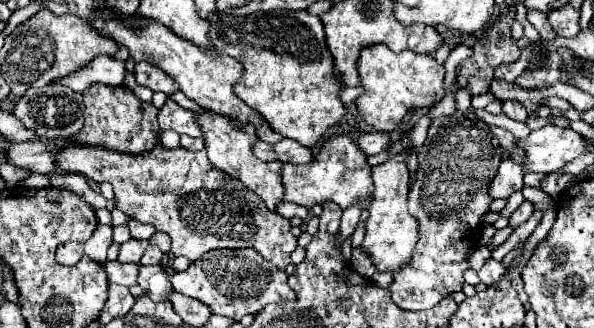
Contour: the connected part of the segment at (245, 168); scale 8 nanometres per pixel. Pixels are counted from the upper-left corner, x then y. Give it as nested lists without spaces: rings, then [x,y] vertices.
[[[206,110],[202,114],[194,114],[194,118],[196,118],[196,124],[200,126],[202,138],[206,142],[208,160],[218,170],[240,180],[248,190],[258,194],[264,200],[264,204],[268,206],[268,210],[274,210],[274,206],[278,202],[282,202],[282,194],[284,194],[284,186],[280,180],[282,164],[280,162],[262,162],[252,154],[252,144],[258,140],[254,126],[252,124],[240,124],[234,118],[224,118],[222,114],[212,114],[210,110]]]

